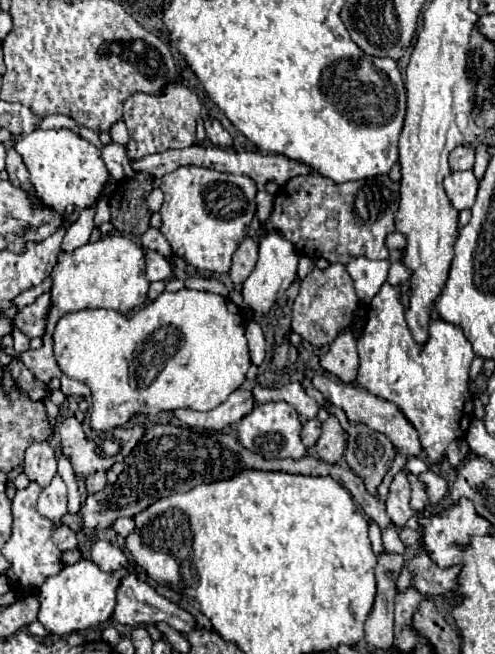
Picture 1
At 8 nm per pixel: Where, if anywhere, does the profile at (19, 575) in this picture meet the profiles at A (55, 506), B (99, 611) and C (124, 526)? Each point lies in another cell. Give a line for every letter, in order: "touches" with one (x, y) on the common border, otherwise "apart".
A: touches (38, 510)
B: touches (50, 575)
C: apart

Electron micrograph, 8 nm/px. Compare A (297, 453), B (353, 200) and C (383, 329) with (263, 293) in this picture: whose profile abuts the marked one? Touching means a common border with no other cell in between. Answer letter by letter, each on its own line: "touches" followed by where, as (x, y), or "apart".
A: apart
B: touches (285, 238)
C: apart

